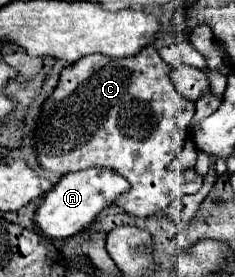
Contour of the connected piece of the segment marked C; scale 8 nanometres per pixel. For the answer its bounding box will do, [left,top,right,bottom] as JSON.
[34,53,202,217]

